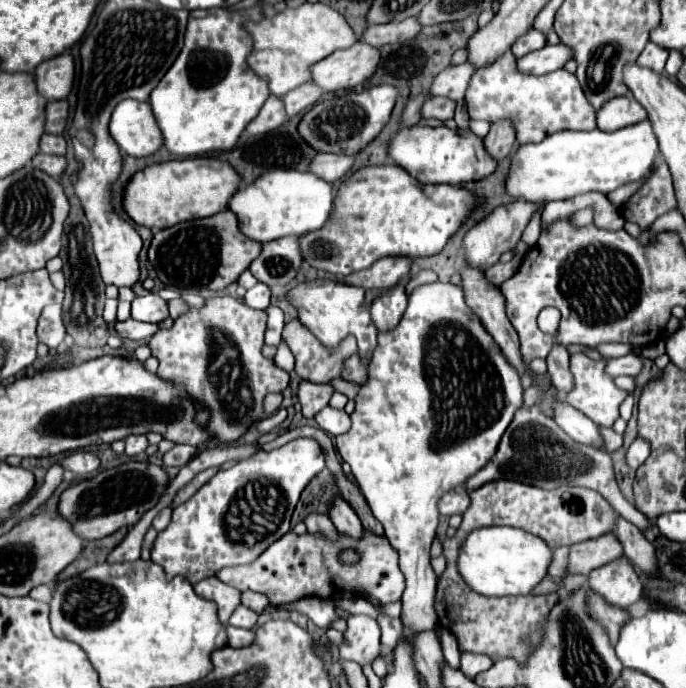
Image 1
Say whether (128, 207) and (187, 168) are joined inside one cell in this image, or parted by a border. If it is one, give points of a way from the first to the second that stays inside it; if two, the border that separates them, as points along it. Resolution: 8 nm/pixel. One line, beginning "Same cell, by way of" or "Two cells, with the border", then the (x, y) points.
Same cell, by way of (167, 167)

